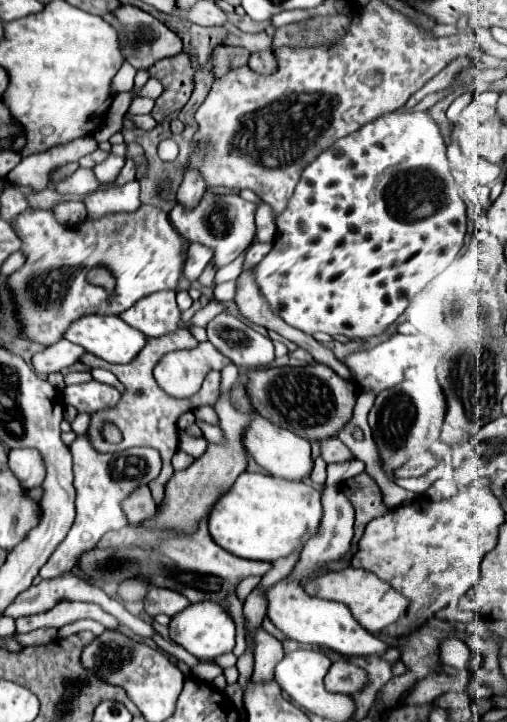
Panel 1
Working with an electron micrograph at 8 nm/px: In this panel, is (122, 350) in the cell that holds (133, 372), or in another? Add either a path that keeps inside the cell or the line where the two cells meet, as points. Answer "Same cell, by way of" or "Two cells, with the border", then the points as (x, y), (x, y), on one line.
Two cells, with the border (88, 353), (95, 354), (95, 356), (107, 362), (128, 364), (139, 355), (141, 350), (144, 350), (149, 338)

